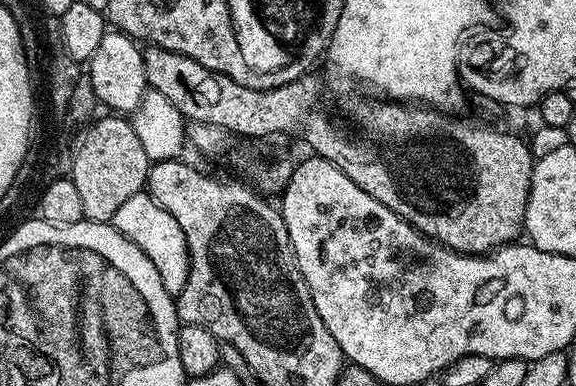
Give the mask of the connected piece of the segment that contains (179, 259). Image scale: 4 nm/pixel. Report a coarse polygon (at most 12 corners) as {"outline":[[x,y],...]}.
{"outline":[[147,191],[112,215],[112,227],[154,262],[172,297],[186,286],[186,234]]}

